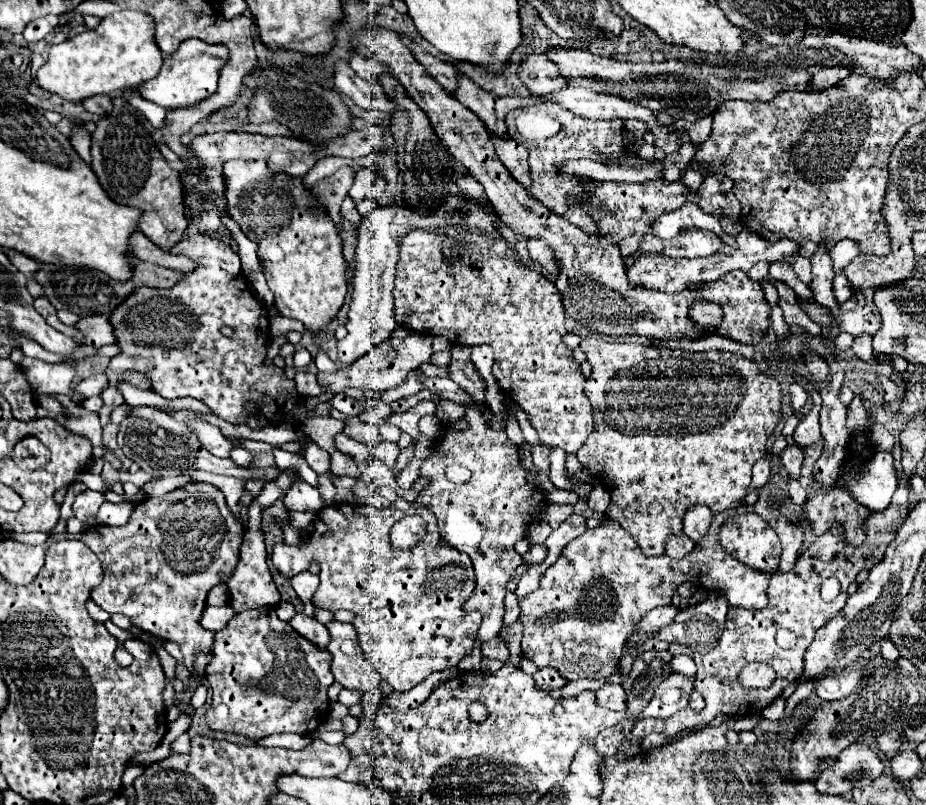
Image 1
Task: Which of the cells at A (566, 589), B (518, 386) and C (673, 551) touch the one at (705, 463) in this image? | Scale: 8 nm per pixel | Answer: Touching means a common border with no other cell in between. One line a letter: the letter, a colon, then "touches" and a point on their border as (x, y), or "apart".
A: touches (632, 537)
B: touches (592, 415)
C: touches (667, 538)

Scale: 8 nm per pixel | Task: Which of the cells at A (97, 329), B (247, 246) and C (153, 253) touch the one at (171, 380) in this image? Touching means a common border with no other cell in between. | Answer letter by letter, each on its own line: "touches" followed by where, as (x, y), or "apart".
A: touches (112, 330)
B: touches (240, 263)
C: touches (187, 257)

